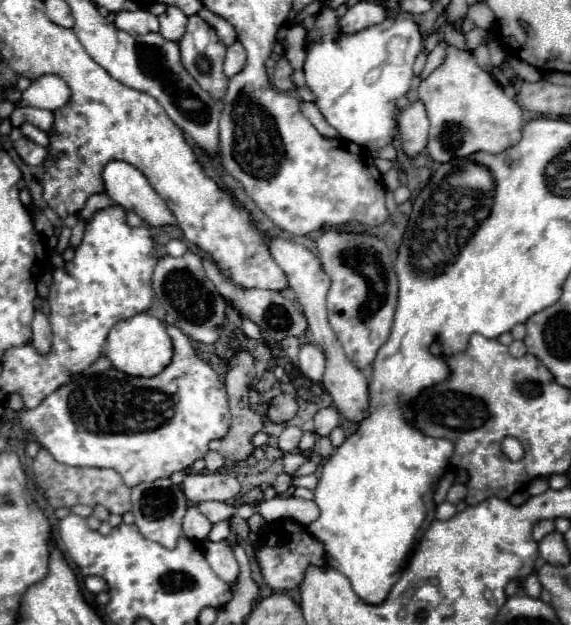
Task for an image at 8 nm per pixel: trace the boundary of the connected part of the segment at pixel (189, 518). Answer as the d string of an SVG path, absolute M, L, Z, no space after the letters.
M190 506L184 516L184 536L196 542L202 542L206 540L210 530L212 530L212 522L196 506Z

